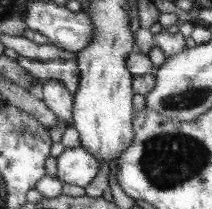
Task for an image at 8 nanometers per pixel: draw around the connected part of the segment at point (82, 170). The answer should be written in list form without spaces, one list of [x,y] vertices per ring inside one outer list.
[[[83,147],[67,148],[55,162],[55,176],[64,183],[85,187],[96,178],[100,163]]]

